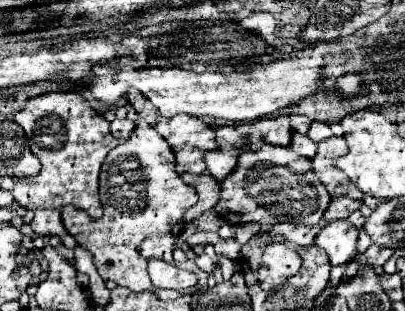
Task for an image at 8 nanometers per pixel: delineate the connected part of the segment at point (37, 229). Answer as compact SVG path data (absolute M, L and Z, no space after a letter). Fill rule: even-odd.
M39 208L39 210L33 210L33 212L35 212L35 216L31 220L31 228L33 228L35 234L43 234L43 236L53 236L55 234L55 236L61 236L61 240L63 240L63 244L67 248L75 248L77 246L75 238L71 238L67 234L67 230L63 228L59 210L47 210L47 208L41 210Z

